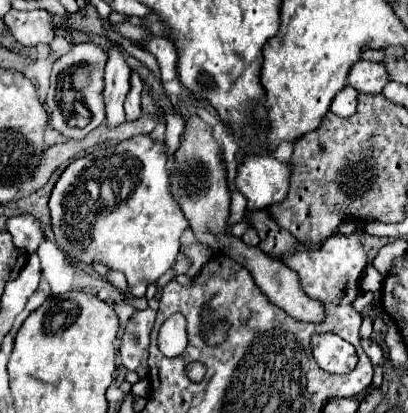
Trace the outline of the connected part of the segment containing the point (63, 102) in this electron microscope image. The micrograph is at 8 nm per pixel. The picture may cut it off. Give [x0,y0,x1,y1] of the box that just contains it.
[46,44,106,138]

